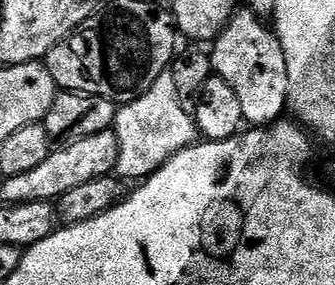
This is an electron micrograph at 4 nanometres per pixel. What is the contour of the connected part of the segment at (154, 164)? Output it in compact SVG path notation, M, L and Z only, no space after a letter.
M167 73L156 77L156 81L148 90L131 99L134 100L123 108L121 106L115 112L114 132L120 145L115 170L121 178L130 179L133 176L134 180L142 181L145 180L146 176L151 175L153 171L159 171L176 153L195 142L199 138L200 130L191 108L190 111L186 108L187 100L179 91L173 74Z

